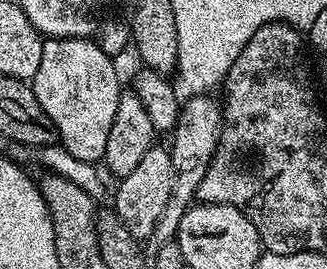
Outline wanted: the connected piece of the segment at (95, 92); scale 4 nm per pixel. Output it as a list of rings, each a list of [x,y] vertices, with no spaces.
[[[47,38],[41,50],[41,66],[37,66],[37,74],[29,81],[37,102],[41,102],[41,110],[53,122],[58,143],[73,158],[81,158],[81,162],[95,164],[103,160],[105,142],[109,142],[109,130],[121,95],[115,64],[94,39]]]

